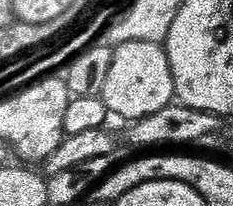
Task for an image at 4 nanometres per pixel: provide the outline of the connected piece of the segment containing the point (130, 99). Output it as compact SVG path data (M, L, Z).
M128 41L114 48L112 69L108 69L108 77L104 81L100 98L110 110L111 116L119 115L125 121L152 117L152 113L160 113L160 109L175 102L172 69L165 46L148 41Z

